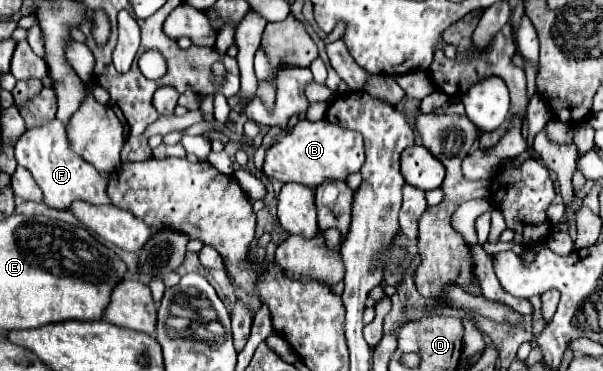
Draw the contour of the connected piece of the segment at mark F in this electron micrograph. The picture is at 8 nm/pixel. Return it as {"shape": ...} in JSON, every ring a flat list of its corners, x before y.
{"shape":[[50,120,40,128,26,130,16,142,16,162,30,170,36,184,42,188,44,204,48,208,70,210,72,202,76,200,94,206,112,204,106,194,106,178,94,166,90,166,86,160,82,160,78,154,70,150,66,126,60,120]]}

